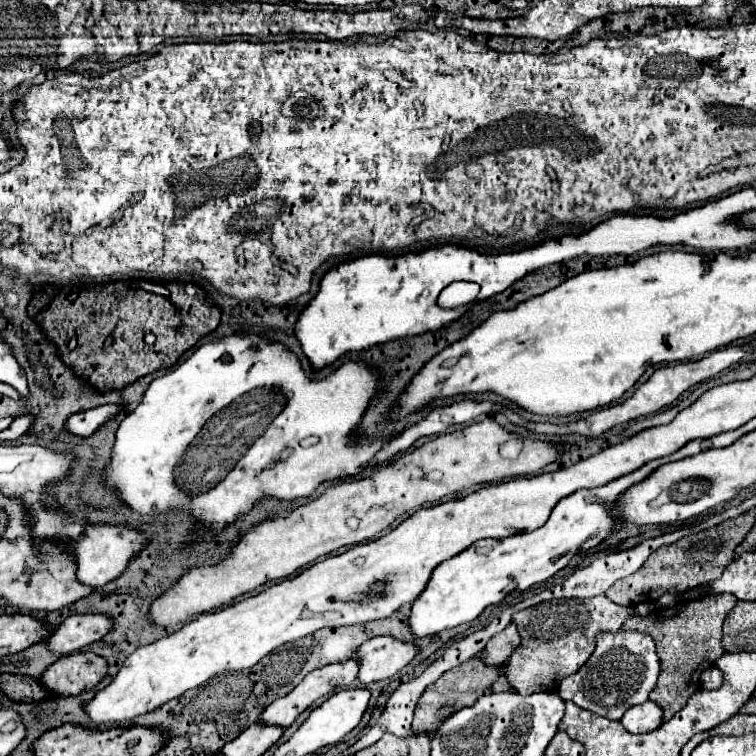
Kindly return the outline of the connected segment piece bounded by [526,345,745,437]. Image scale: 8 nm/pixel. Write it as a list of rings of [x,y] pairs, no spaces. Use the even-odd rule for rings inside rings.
[[[741,346],[726,347],[726,349],[718,349],[714,353],[708,353],[704,355],[702,359],[698,361],[690,361],[690,363],[678,363],[678,365],[664,365],[660,369],[654,371],[654,375],[644,383],[640,385],[634,395],[630,399],[626,399],[624,403],[618,403],[618,405],[612,405],[612,407],[606,407],[606,409],[600,409],[598,413],[592,413],[590,417],[586,419],[578,419],[570,425],[548,425],[548,423],[530,423],[526,421],[526,425],[536,431],[536,433],[546,433],[546,435],[566,435],[566,433],[580,433],[580,435],[588,435],[588,437],[598,437],[602,435],[604,431],[608,431],[610,427],[618,425],[618,423],[628,423],[632,419],[638,419],[638,417],[644,417],[644,415],[650,415],[654,411],[660,411],[668,405],[672,405],[686,389],[690,389],[692,385],[700,383],[700,381],[706,381],[710,377],[716,377],[718,373],[730,369],[732,365],[740,363],[743,359],[745,352]]]

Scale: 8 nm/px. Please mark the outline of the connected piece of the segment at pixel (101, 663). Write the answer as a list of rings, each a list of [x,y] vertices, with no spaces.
[[[88,651],[60,657],[56,663],[48,667],[48,671],[40,679],[42,685],[54,689],[58,697],[70,697],[86,689],[92,689],[98,681],[106,677],[106,671],[106,659]]]

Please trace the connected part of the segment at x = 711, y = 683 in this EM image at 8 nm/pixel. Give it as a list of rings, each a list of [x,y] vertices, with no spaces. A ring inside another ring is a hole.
[[[708,669],[702,675],[702,685],[706,689],[718,689],[722,685],[722,673],[718,669]]]

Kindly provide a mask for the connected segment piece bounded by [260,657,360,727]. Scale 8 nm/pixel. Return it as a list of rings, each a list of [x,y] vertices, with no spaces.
[[[352,657],[352,659],[348,659],[348,661],[342,661],[342,663],[336,663],[336,665],[326,665],[326,667],[320,667],[320,669],[316,669],[316,671],[308,673],[308,675],[302,679],[302,683],[294,687],[292,693],[288,693],[288,695],[282,697],[282,699],[276,699],[272,705],[268,705],[266,711],[260,715],[260,721],[264,721],[264,723],[274,723],[274,725],[282,725],[282,727],[290,727],[290,725],[296,721],[296,717],[298,717],[302,711],[306,711],[308,707],[312,707],[320,697],[328,695],[328,693],[334,691],[334,689],[346,689],[346,687],[354,685],[356,679],[358,679],[358,667],[360,667],[360,665],[358,665],[358,659]]]

